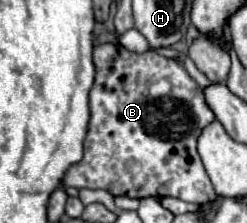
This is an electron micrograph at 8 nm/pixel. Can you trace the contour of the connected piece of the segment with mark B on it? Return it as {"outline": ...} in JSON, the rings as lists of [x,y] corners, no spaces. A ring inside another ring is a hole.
{"outline":[[[98,44],[94,48],[94,64],[96,64],[96,80],[90,90],[90,130],[84,142],[84,158],[82,162],[70,166],[64,176],[64,186],[74,188],[102,188],[114,196],[128,198],[164,198],[174,196],[184,202],[206,204],[216,198],[214,186],[202,168],[200,156],[196,152],[196,138],[202,128],[214,120],[212,110],[204,102],[202,88],[188,76],[182,64],[176,60],[164,58],[156,52],[136,54],[126,50],[120,44]],[[168,80],[172,84],[172,92],[162,98],[146,96],[146,82]]]}

